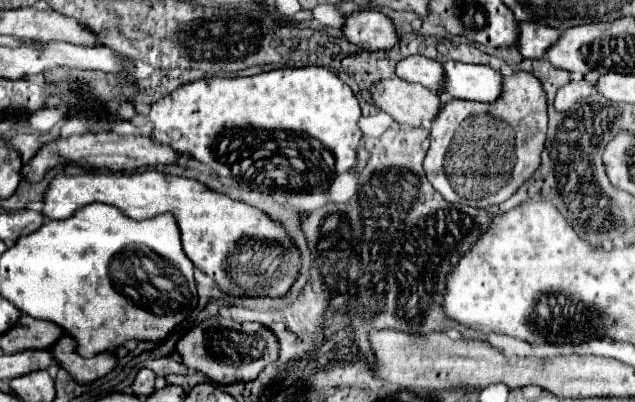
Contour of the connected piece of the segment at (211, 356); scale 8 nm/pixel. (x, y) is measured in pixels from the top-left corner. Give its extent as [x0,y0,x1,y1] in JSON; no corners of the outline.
[176,315,278,385]

